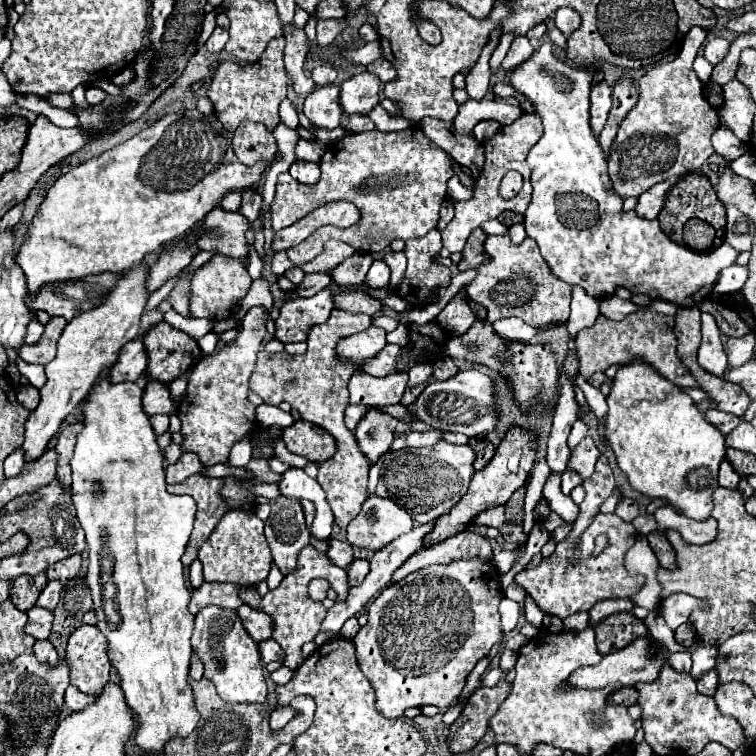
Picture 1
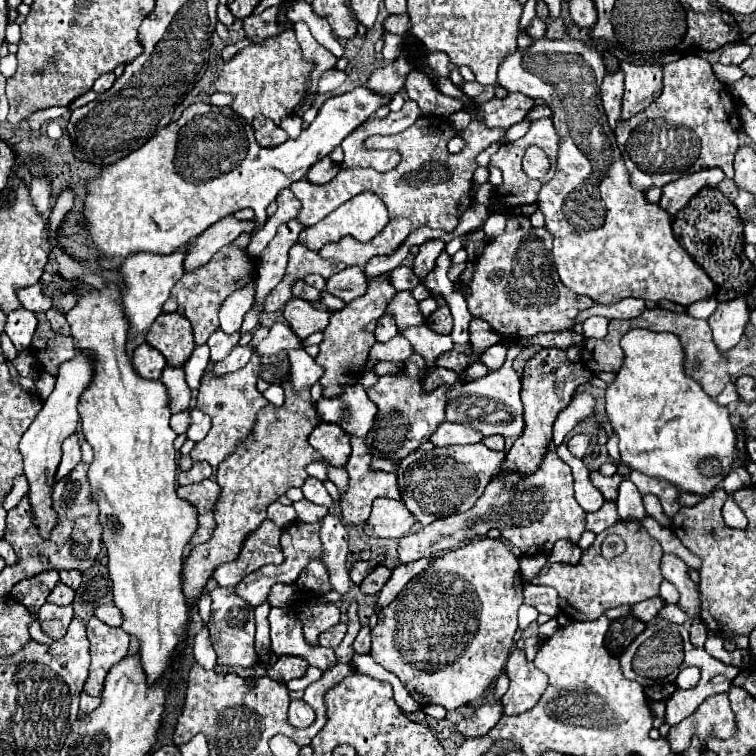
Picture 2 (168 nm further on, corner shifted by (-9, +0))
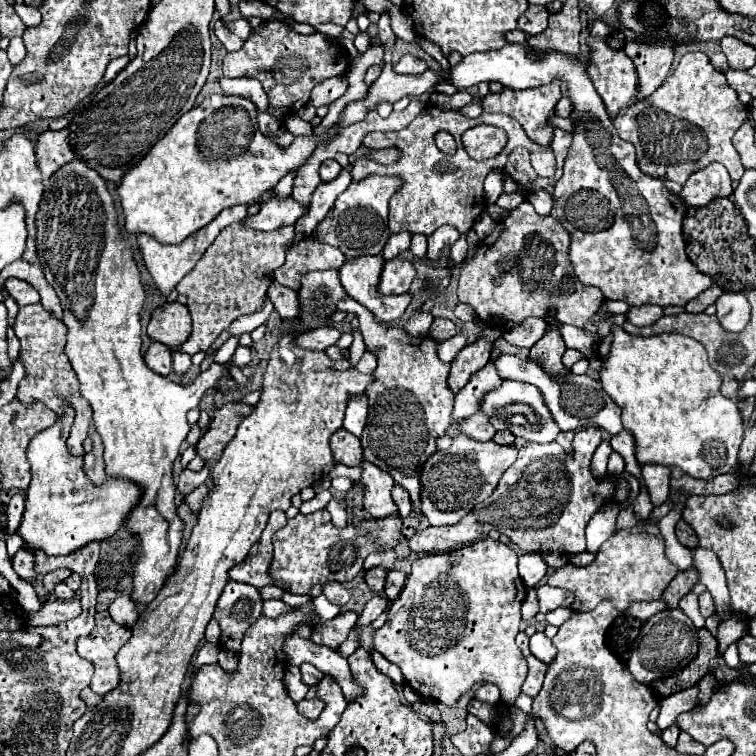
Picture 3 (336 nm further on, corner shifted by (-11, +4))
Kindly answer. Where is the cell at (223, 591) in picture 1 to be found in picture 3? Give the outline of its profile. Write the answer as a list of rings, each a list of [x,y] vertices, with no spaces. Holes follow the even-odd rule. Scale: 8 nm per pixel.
[[[319,510],[313,514],[297,514],[287,522],[285,528],[277,530],[273,536],[273,562],[269,566],[269,576],[275,582],[287,584],[287,590],[293,594],[311,594],[319,596],[321,586],[327,580],[349,582],[353,580],[361,568],[367,554],[377,548],[395,548],[401,538],[401,518],[395,520],[365,520],[355,528],[337,530],[331,524],[331,516],[327,510]]]

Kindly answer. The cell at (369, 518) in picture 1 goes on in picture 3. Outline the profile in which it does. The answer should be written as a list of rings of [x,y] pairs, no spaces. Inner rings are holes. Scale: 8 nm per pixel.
[[[365,462],[361,480],[365,484],[365,510],[373,518],[399,516],[399,508],[391,498],[391,486],[395,484],[395,480],[388,472],[381,470],[375,464]]]

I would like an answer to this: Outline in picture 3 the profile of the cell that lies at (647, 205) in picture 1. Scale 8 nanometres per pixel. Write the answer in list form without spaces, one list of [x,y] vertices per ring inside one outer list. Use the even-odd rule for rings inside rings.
[[[709,164],[703,170],[693,172],[687,182],[683,184],[683,190],[679,196],[687,206],[707,206],[713,198],[729,196],[733,192],[731,178],[723,164]]]

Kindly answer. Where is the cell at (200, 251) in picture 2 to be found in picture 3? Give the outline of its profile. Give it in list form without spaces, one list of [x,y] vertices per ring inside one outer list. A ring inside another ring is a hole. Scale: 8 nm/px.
[[[293,198],[287,200],[267,200],[261,204],[259,214],[255,216],[247,216],[245,220],[241,220],[241,224],[245,228],[255,228],[255,230],[275,230],[275,228],[283,228],[289,224],[295,224],[299,216],[303,216],[307,210],[295,202]]]

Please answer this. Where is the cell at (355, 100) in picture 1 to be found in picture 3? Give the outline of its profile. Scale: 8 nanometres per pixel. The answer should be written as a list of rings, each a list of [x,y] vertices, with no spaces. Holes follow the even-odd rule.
[[[407,54],[407,56],[403,56],[403,58],[393,66],[393,70],[395,70],[397,74],[421,74],[421,72],[427,70],[427,64],[425,64],[423,60],[419,60],[419,58]]]

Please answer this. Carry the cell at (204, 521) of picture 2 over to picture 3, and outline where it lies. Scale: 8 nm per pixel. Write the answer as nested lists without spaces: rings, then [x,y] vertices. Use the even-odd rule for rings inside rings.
[[[201,484],[201,486],[197,486],[193,492],[185,494],[185,504],[191,508],[193,514],[199,514],[201,504],[203,504],[203,500],[207,498],[207,494],[209,494],[209,486],[205,486],[205,484]]]

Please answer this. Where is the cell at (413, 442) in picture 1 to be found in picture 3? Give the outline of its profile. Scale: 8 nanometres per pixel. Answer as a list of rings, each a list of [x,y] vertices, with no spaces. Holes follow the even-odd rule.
[[[477,412],[477,414],[473,414],[473,416],[465,418],[465,420],[453,422],[453,424],[447,428],[445,434],[451,436],[451,438],[457,436],[457,434],[465,434],[465,436],[469,436],[469,438],[473,438],[473,440],[487,442],[487,440],[493,438],[495,428],[489,424],[489,420],[487,420],[485,414]]]

